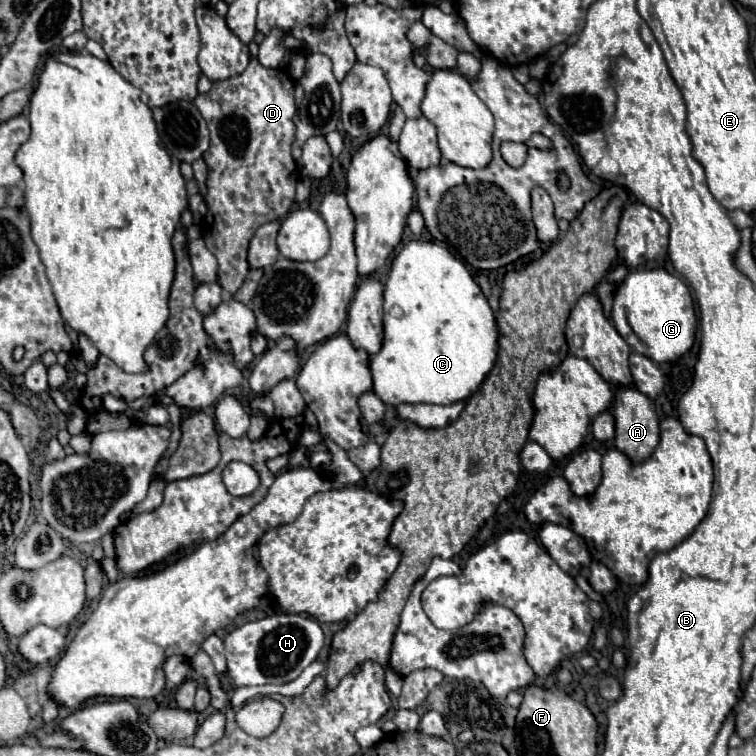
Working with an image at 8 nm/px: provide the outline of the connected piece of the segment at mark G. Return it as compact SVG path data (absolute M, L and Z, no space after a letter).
M665 269L631 271L615 293L615 305L623 307L625 321L645 345L645 357L665 363L675 361L693 347L695 341L695 307L689 287Z

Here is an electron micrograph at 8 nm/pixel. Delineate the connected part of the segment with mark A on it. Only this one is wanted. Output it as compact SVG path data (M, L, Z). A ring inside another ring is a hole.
M619 387L615 391L615 403L613 403L613 417L615 417L615 447L623 451L633 463L639 463L647 459L653 449L659 443L659 419L655 411L655 403L637 391L635 387Z

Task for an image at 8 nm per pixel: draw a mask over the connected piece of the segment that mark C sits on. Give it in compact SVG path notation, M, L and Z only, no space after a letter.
M409 241L393 259L383 305L383 345L371 355L373 393L385 405L449 405L473 395L497 359L493 311L465 263L436 241Z

